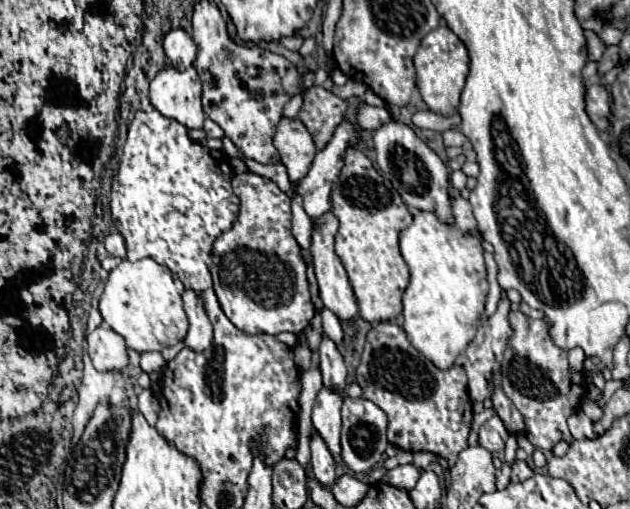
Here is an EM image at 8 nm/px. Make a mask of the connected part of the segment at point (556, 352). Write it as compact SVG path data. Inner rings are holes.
M520 311L510 313L514 329L502 361L502 391L514 403L524 419L524 435L536 449L552 449L560 439L572 439L566 419L580 407L586 381L582 375L572 375L568 351L552 343L546 319L530 319Z

